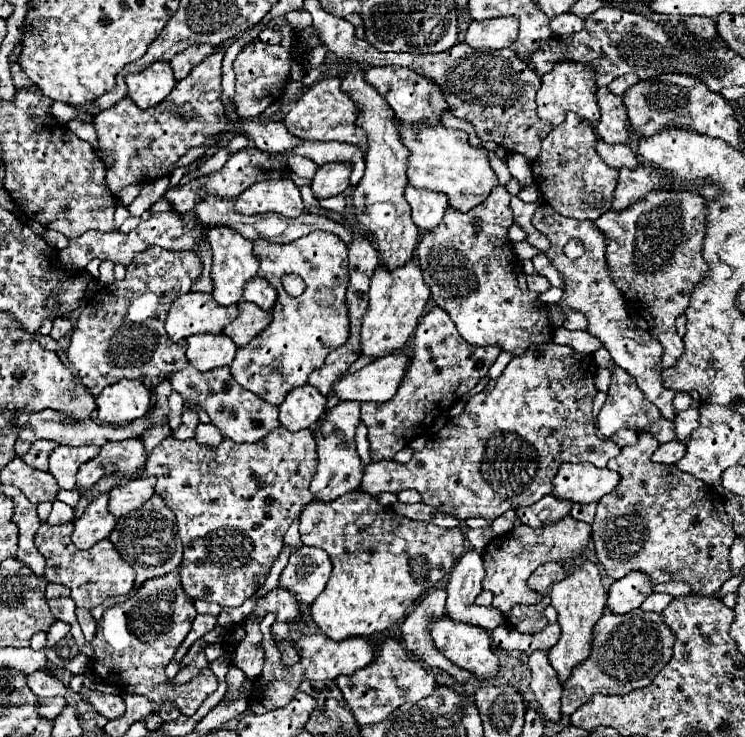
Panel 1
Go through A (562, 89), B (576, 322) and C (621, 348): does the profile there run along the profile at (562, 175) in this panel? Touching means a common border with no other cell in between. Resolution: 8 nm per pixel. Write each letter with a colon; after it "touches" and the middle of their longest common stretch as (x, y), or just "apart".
A: touches (577, 114)
B: apart
C: touches (565, 216)

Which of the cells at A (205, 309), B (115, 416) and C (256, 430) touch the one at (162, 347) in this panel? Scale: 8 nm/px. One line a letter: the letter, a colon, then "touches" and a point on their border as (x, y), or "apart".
A: touches (167, 315)
B: touches (128, 379)
C: touches (177, 371)

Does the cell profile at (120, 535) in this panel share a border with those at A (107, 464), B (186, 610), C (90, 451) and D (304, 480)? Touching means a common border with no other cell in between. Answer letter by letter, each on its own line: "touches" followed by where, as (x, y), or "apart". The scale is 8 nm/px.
A: apart
B: touches (160, 576)
C: apart
D: touches (176, 523)

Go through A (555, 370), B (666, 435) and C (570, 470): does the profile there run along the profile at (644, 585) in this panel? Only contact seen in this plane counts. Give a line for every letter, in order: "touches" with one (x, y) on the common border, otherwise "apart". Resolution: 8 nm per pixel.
A: apart
B: apart
C: apart

